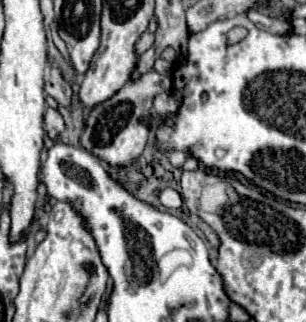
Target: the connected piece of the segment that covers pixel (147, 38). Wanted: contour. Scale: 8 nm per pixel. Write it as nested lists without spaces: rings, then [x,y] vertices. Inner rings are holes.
[[[150,22],[148,24],[148,28],[146,28],[146,32],[140,36],[140,40],[136,42],[136,46],[134,46],[134,52],[140,56],[142,52],[146,52],[152,44],[154,44],[154,32],[156,32],[156,22]]]

